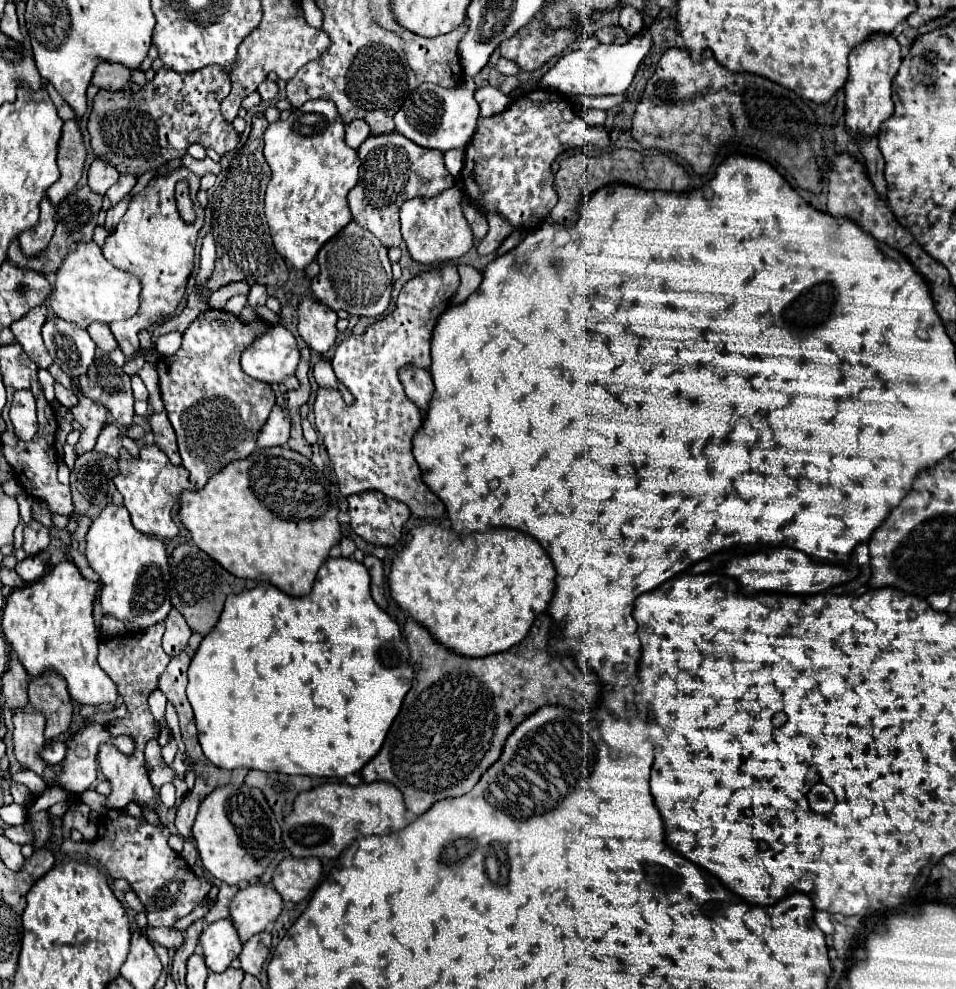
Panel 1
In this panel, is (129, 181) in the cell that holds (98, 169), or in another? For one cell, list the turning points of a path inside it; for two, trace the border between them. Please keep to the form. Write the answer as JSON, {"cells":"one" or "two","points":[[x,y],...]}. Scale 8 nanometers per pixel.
{"cells":"two","points":[[105,197],[108,188],[110,188],[110,186],[113,186],[118,181],[119,175]]}

